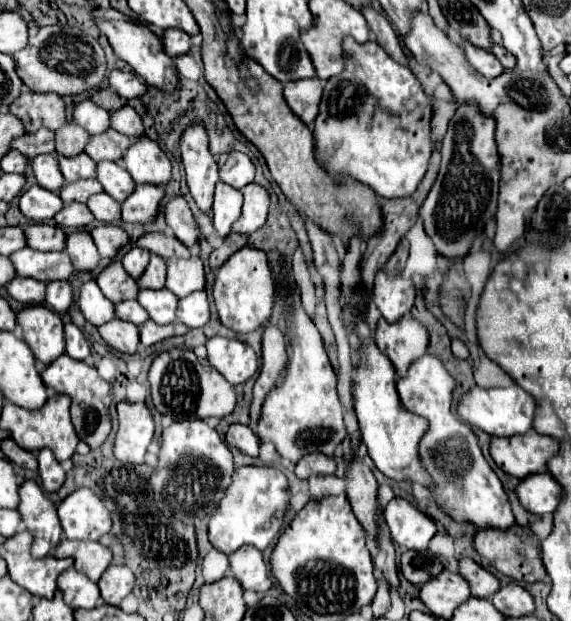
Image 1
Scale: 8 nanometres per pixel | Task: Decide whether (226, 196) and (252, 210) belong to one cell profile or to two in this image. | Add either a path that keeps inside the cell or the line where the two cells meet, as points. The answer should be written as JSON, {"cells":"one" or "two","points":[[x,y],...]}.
{"cells":"two","points":[[232,233],[233,224],[235,222],[238,222],[244,204],[244,196],[240,190]]}

